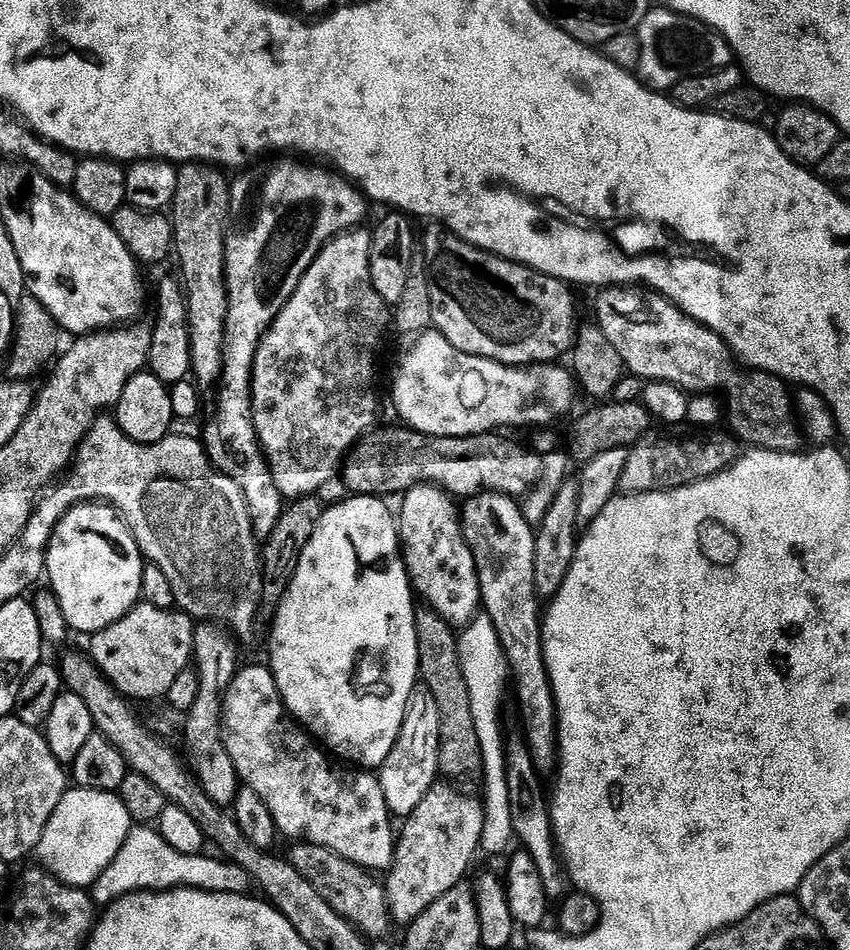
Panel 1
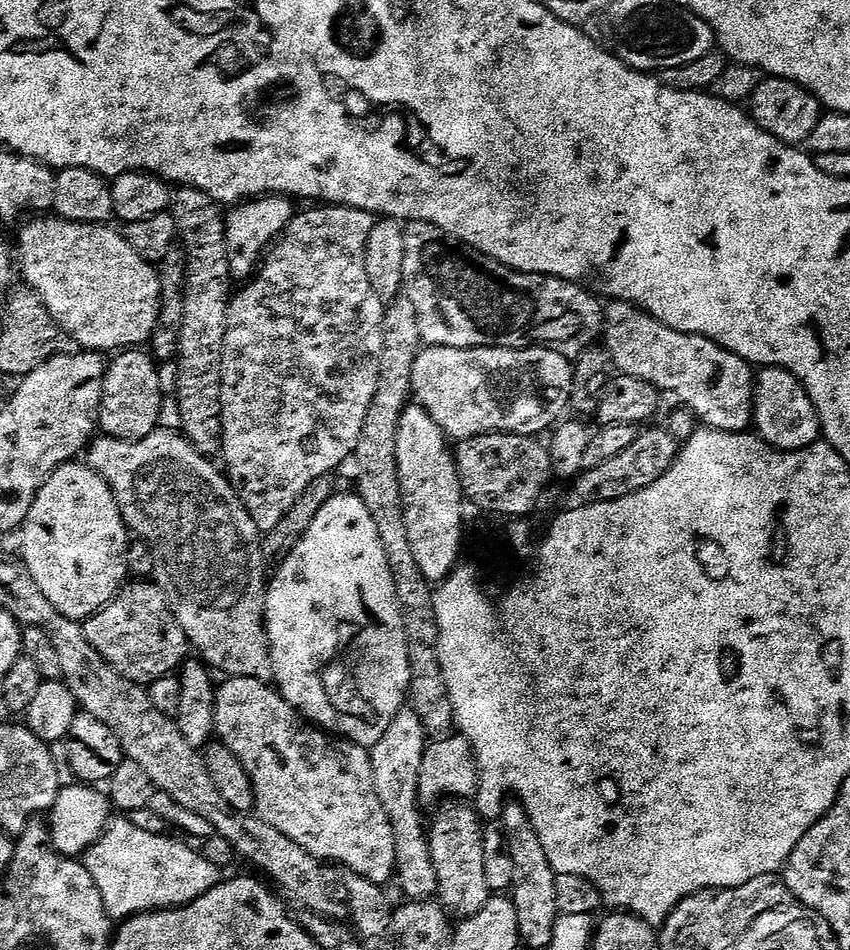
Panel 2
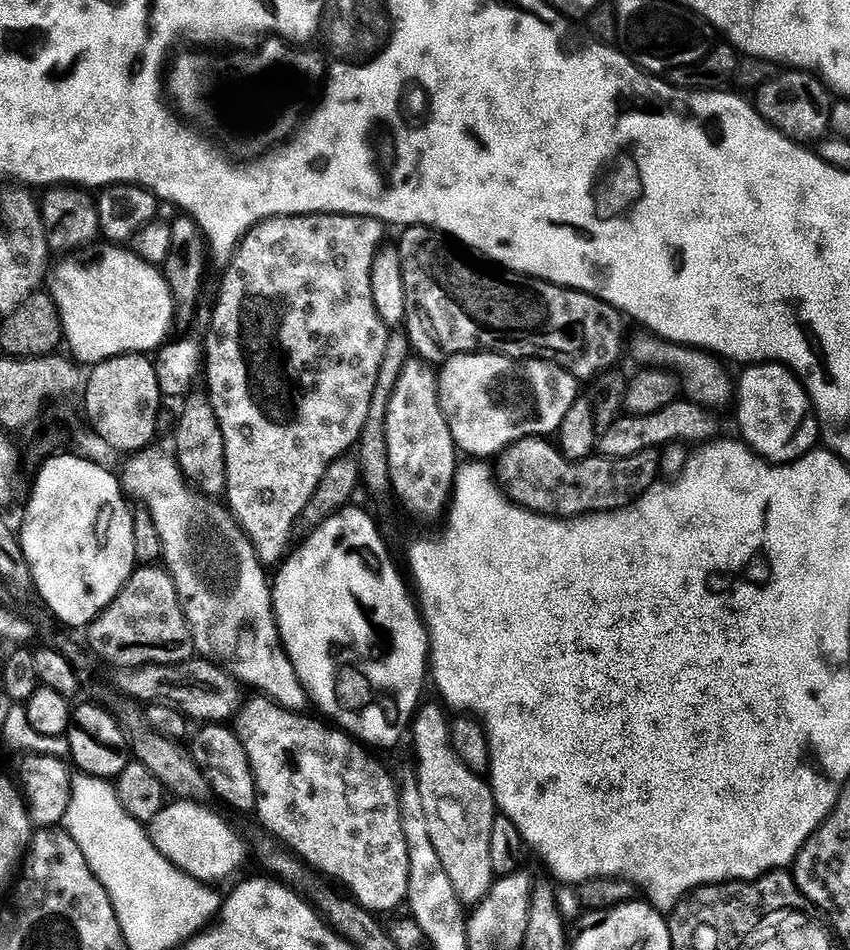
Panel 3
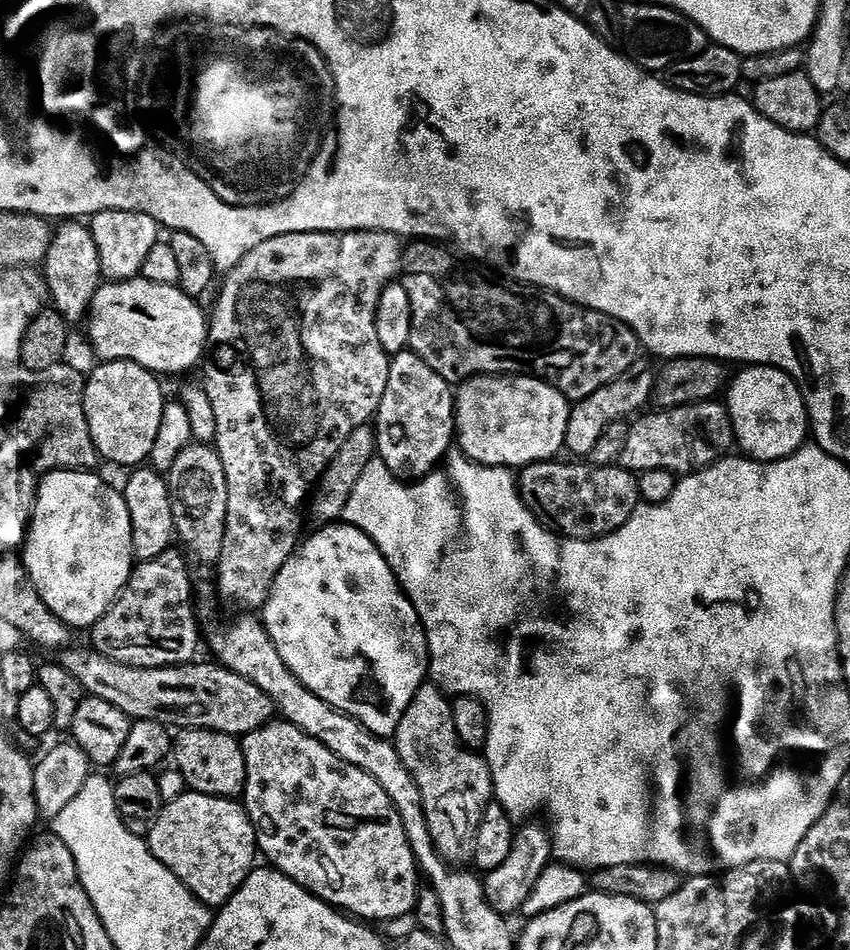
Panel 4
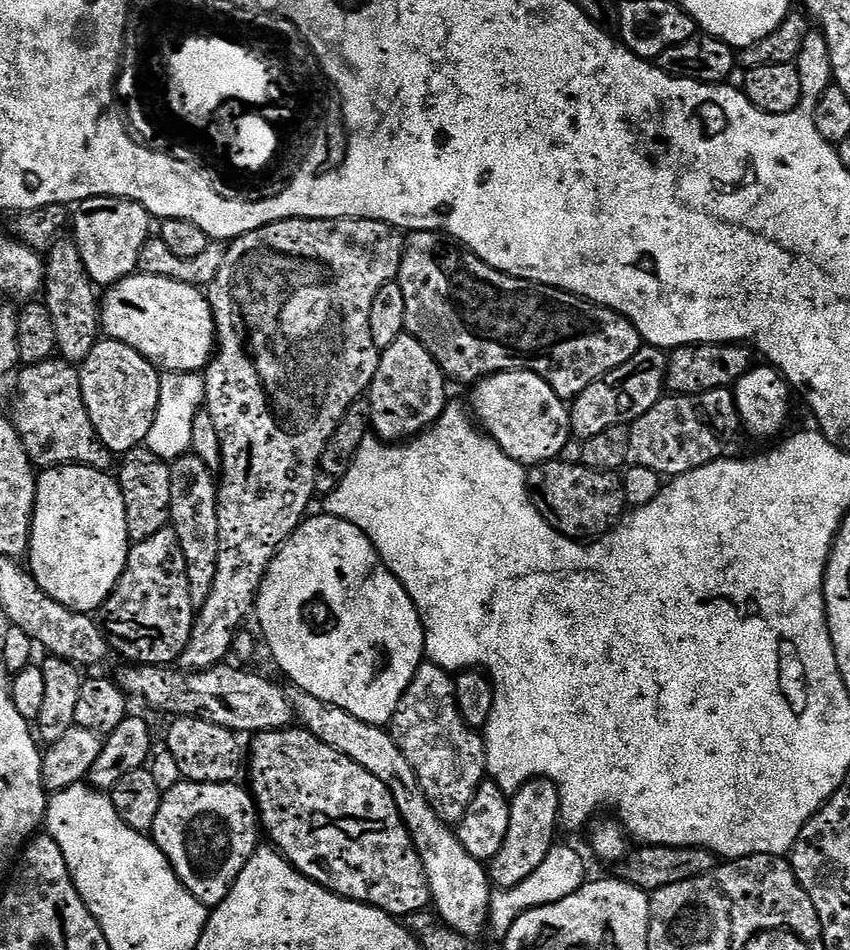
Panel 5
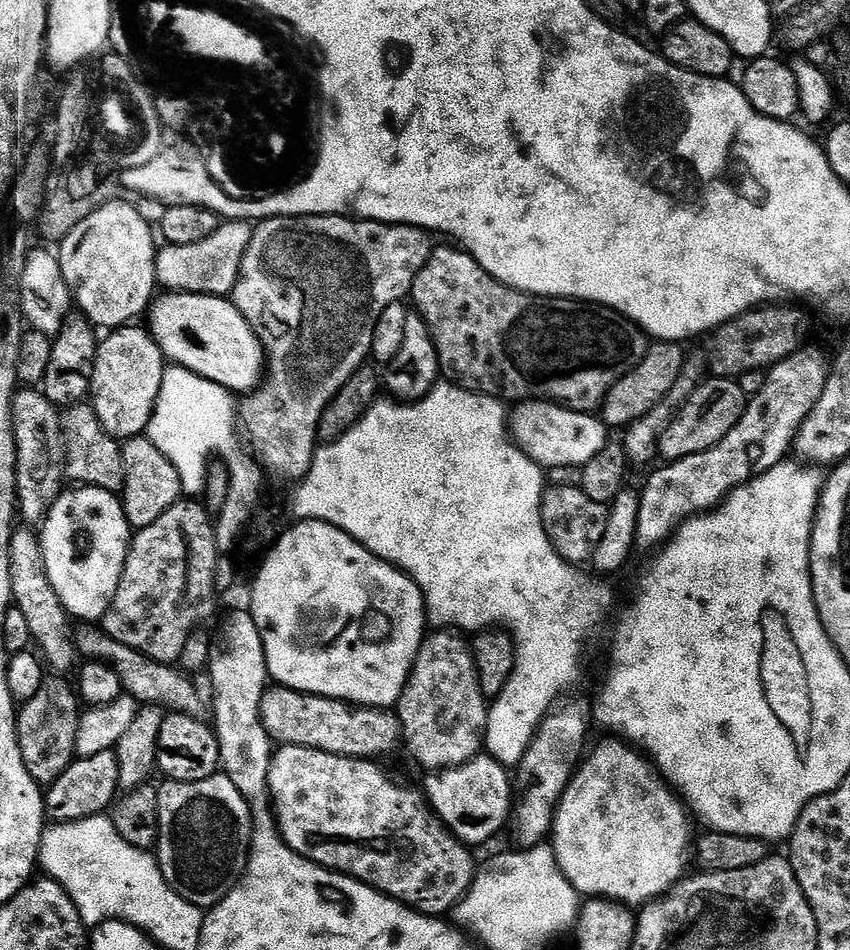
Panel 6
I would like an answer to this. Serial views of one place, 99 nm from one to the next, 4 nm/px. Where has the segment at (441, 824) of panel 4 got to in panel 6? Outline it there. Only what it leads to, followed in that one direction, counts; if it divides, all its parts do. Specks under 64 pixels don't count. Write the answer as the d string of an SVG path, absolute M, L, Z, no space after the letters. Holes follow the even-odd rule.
M436 630L425 635L420 653L408 675L406 686L400 695L394 711L400 717L403 743L408 744L408 752L421 764L424 770L457 768L474 757L481 755L485 747L484 732L488 728L489 701L480 689L480 679L476 673L476 658L470 651L470 644L463 635L452 630Z

